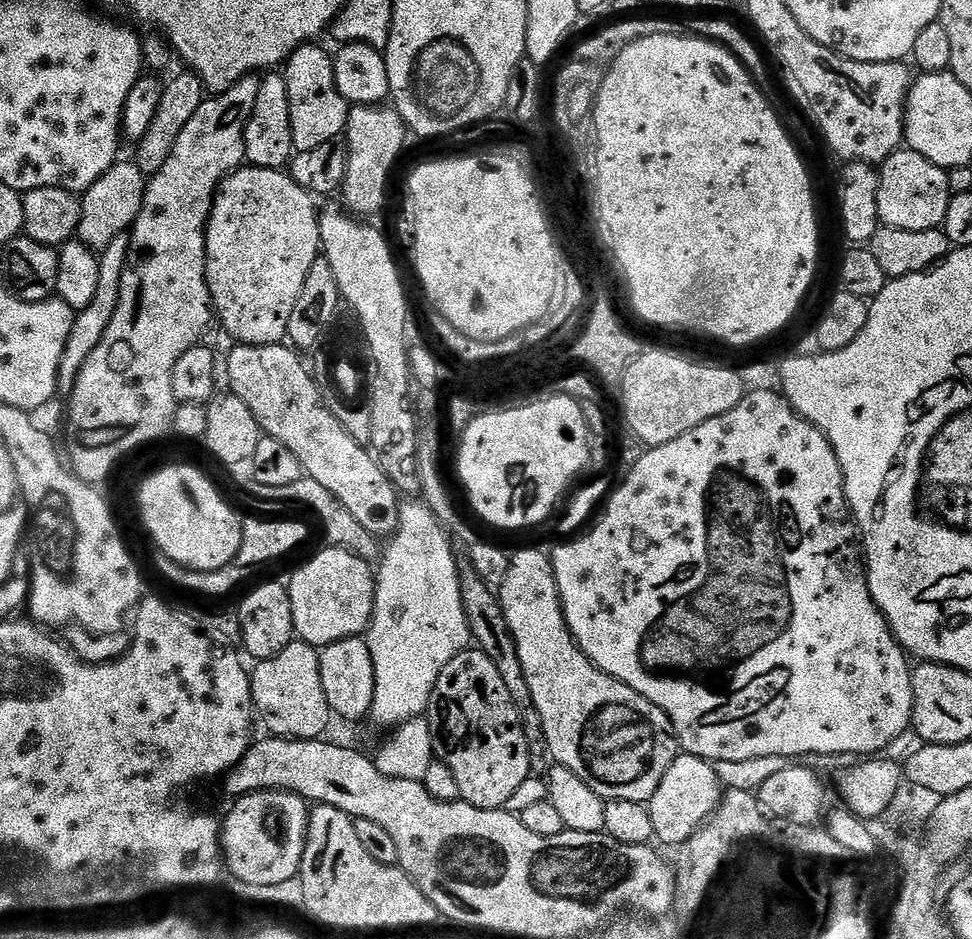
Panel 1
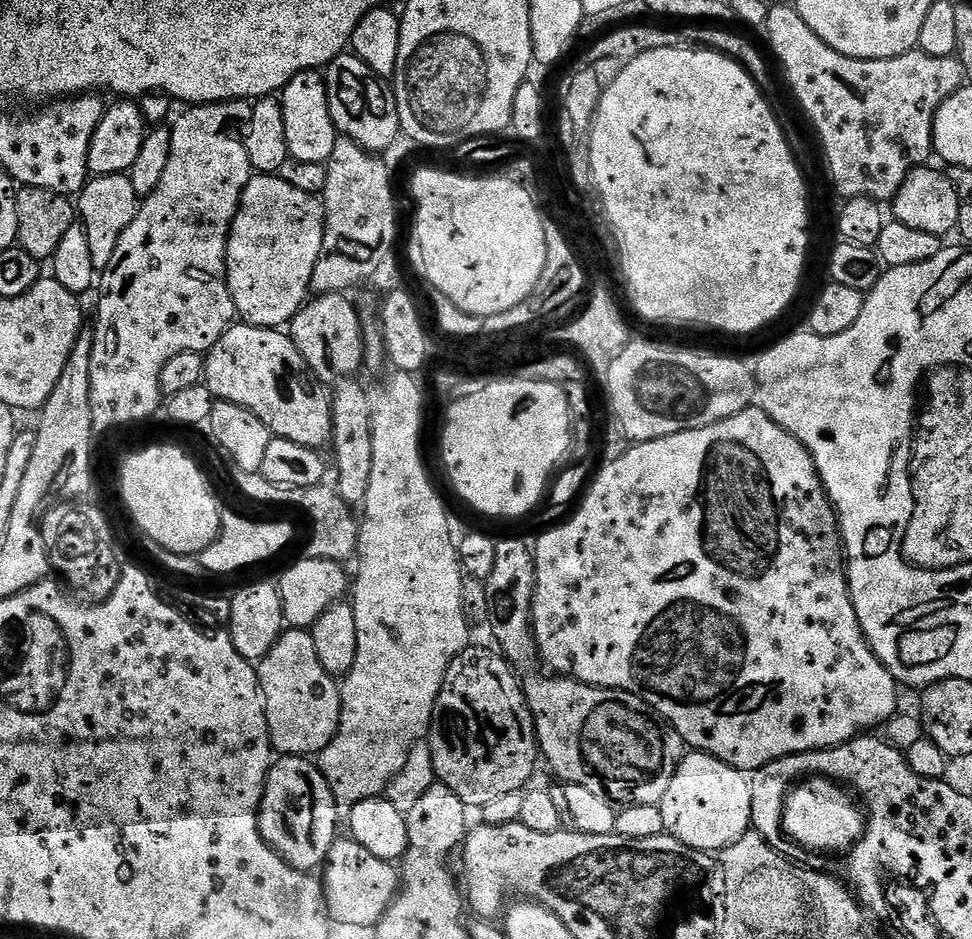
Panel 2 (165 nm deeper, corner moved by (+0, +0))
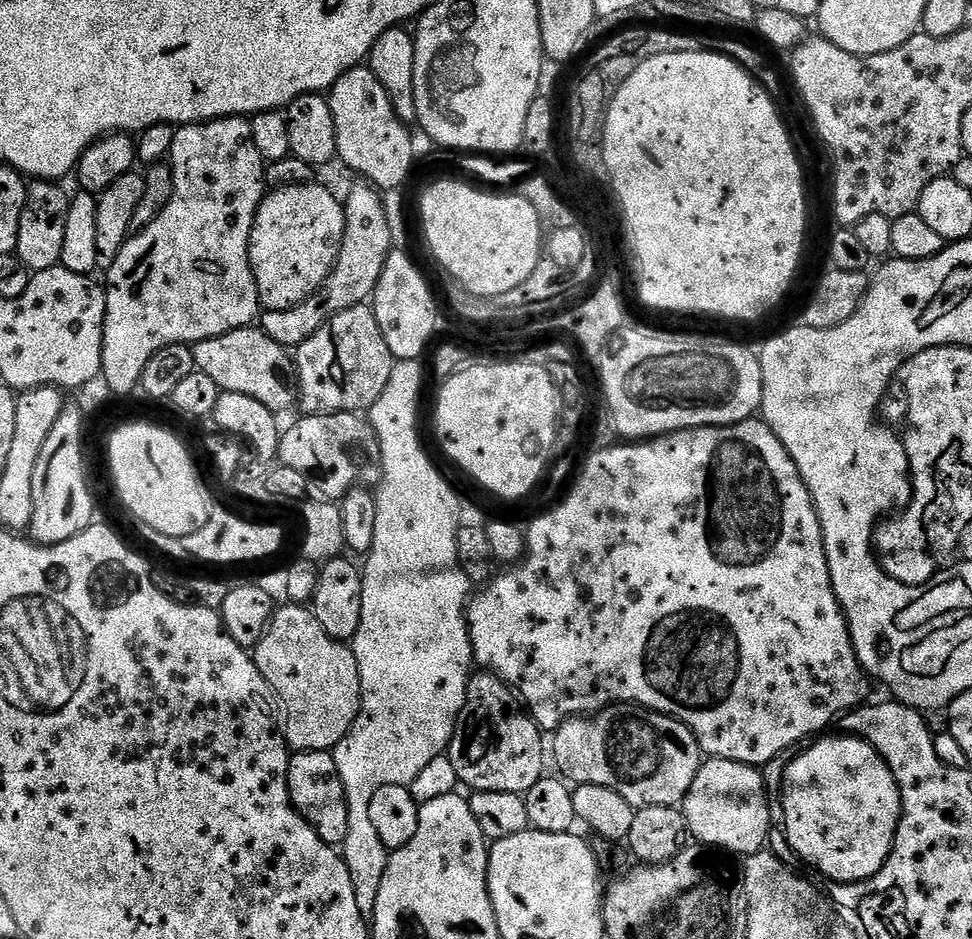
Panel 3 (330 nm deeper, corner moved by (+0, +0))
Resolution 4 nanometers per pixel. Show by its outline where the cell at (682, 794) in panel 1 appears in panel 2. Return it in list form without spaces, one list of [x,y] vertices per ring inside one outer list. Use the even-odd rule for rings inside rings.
[[[692,750],[685,755],[659,806],[667,835],[709,854],[723,852],[752,826],[749,777],[705,752]]]

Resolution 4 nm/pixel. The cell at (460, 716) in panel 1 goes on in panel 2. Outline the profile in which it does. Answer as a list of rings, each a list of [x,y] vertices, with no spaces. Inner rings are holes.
[[[469,646],[462,654],[458,654],[458,658],[454,658],[446,670],[442,690],[436,699],[430,729],[436,780],[454,790],[462,803],[472,810],[482,810],[486,802],[494,802],[505,794],[527,789],[528,779],[536,772],[536,759],[539,761],[542,756],[536,738],[536,723],[528,708],[528,700],[524,697],[521,677],[515,676],[517,673],[513,665],[499,651],[489,648]]]

